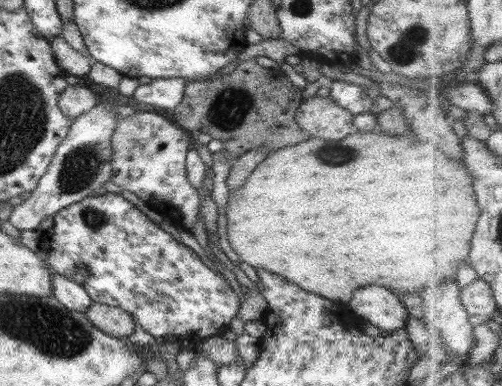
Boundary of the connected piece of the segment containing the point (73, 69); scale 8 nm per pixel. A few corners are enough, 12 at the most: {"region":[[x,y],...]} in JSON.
{"region":[[60,36],[49,39],[55,63],[76,78],[91,67],[91,58]]}

